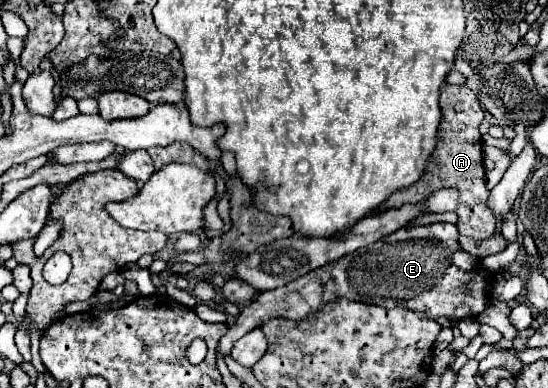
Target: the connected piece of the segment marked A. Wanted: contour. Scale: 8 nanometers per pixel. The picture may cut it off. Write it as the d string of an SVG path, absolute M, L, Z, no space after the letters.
M443 84L441 86L441 124L437 128L437 148L431 154L431 160L423 172L423 176L407 186L395 190L379 208L377 212L385 212L391 208L401 208L403 204L419 204L425 198L429 198L433 192L441 188L455 188L459 190L459 208L455 210L457 214L457 230L461 235L475 238L475 240L487 240L491 234L495 234L495 216L491 214L487 206L487 196L489 190L485 186L485 168L483 168L483 150L481 150L481 134L479 134L479 124L483 120L483 108L475 94L467 90L465 86L451 86Z

